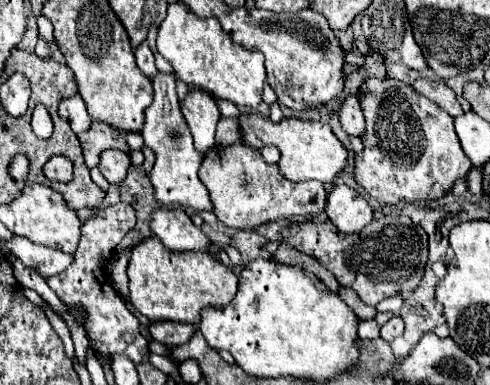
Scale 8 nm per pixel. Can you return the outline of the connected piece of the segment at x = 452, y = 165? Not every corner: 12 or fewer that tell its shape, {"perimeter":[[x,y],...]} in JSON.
{"perimeter":[[394,78],[358,90],[354,180],[384,204],[446,196],[472,162],[454,118]]}

